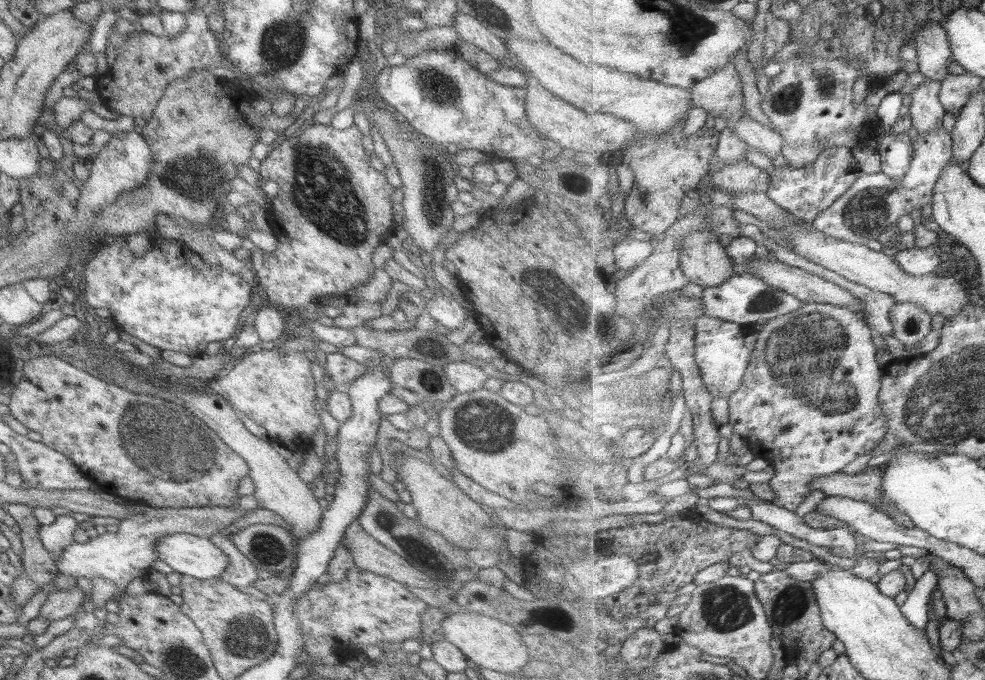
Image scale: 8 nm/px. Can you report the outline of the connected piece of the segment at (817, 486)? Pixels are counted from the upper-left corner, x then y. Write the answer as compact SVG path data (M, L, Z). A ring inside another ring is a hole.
M887 465L870 466L857 474L845 472L831 476L820 476L810 485L812 490L820 490L826 495L851 497L868 502L885 514L891 515L899 524L913 528L916 524L903 511L895 508L887 499L883 490Z

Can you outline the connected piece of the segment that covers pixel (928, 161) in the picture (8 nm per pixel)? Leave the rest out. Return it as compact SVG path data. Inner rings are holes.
M942 126L931 132L921 132L914 142L914 157L910 169L901 182L891 185L883 171L877 174L860 173L853 186L835 204L821 212L811 224L821 232L849 243L865 245L871 238L880 240L882 232L887 227L896 225L899 218L911 214L915 208L922 210L923 206L934 202L934 188L952 158L952 133Z

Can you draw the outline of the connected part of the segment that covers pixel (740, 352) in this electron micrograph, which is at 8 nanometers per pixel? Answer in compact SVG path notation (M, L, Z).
M701 316L694 321L696 330L695 358L701 369L705 384L714 398L730 400L744 381L752 360L752 351L745 344L745 332L739 324L711 316Z

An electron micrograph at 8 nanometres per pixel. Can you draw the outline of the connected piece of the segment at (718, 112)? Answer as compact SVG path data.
M733 63L701 80L690 90L693 106L704 109L712 117L725 118L728 122L727 126L732 119L746 116L743 109L745 102L743 82Z

